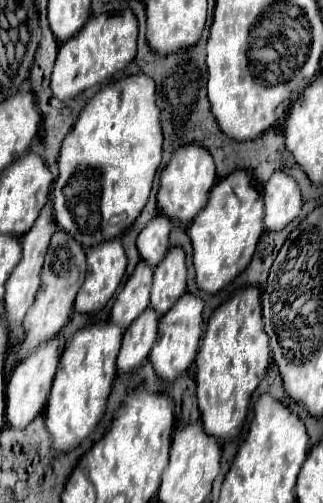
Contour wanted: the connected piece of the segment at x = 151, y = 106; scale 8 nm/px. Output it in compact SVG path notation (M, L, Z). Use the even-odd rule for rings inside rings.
M133 74L133 76L125 76L121 78L119 82L113 82L113 84L107 84L103 86L87 104L85 108L81 110L79 118L75 120L69 136L65 136L63 144L61 144L61 152L59 152L59 178L53 182L53 190L51 190L51 196L53 196L53 212L55 212L55 220L57 224L69 232L77 242L81 242L83 246L97 246L105 240L111 240L111 238L119 238L133 222L135 218L139 216L139 212L143 210L143 206L147 204L147 198L149 198L149 192L151 192L151 186L153 186L153 178L155 178L155 172L161 164L161 146L163 146L163 132L161 132L161 122L159 122L159 108L155 104L155 84L153 80L149 80L149 76L145 74Z

